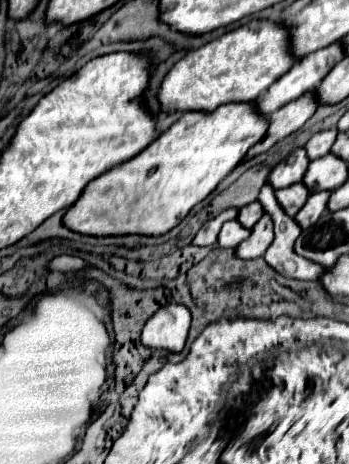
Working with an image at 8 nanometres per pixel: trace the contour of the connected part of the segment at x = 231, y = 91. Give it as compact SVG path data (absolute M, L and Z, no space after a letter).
M251 21L221 35L207 45L189 51L165 75L157 101L165 115L185 111L215 111L223 103L251 103L267 91L297 59L289 53L287 29L275 21Z

